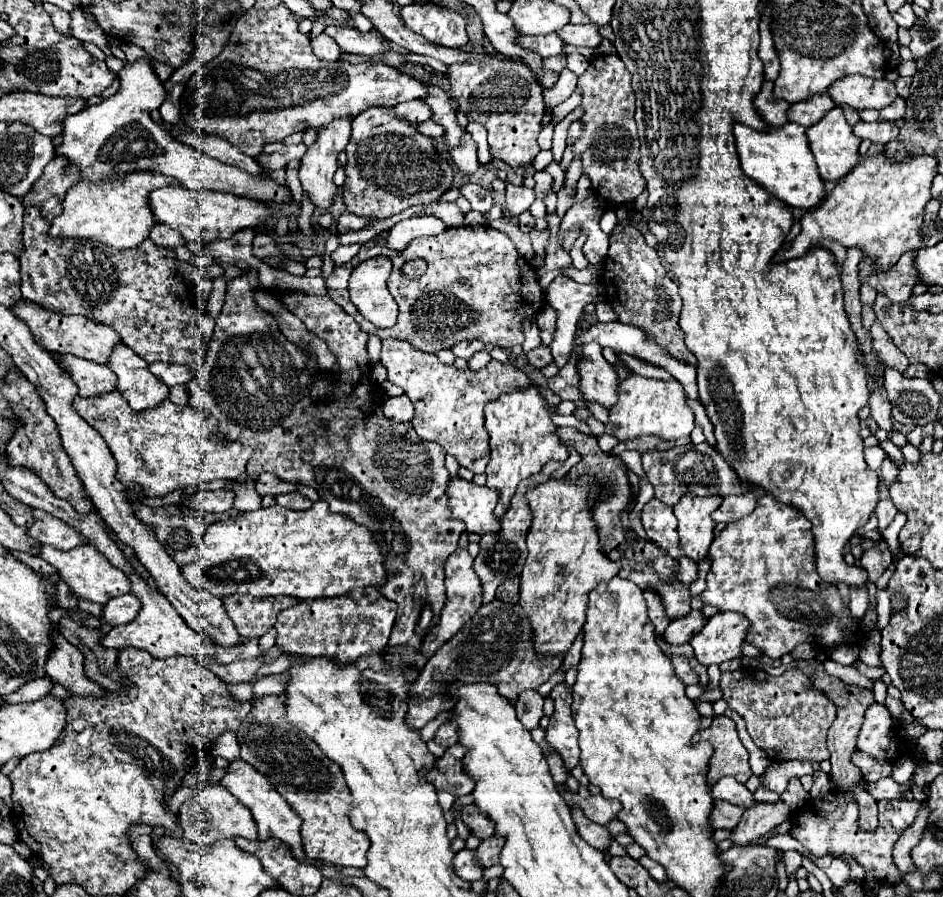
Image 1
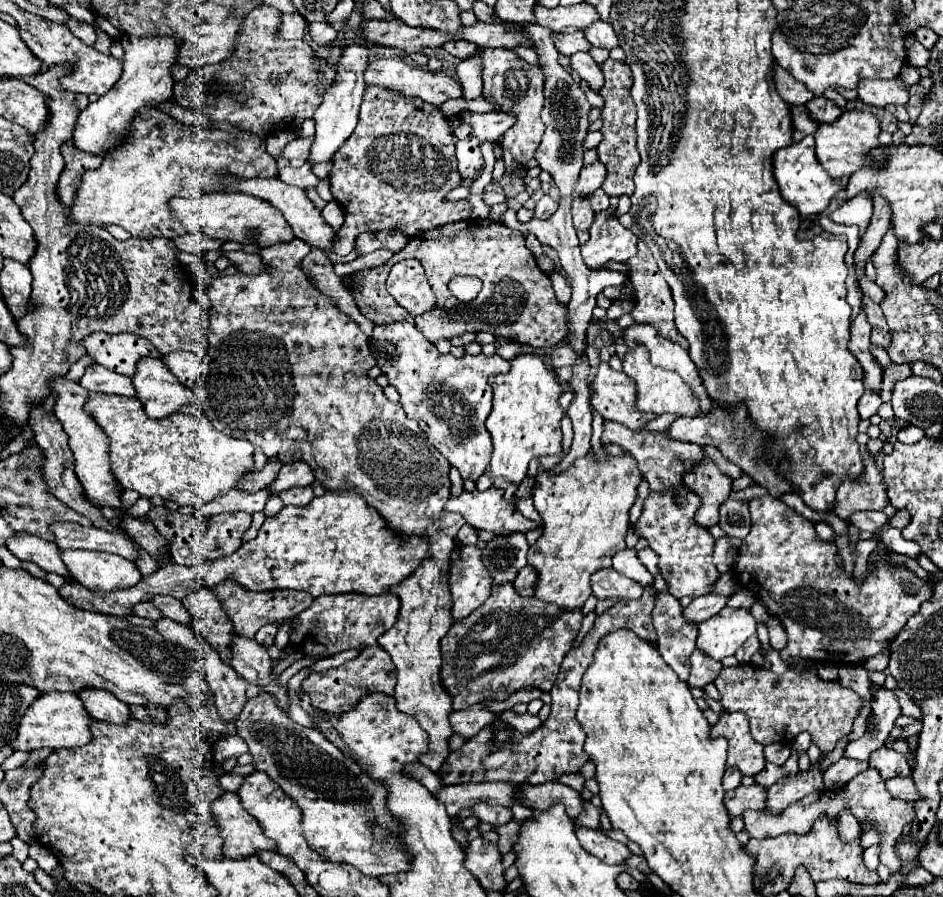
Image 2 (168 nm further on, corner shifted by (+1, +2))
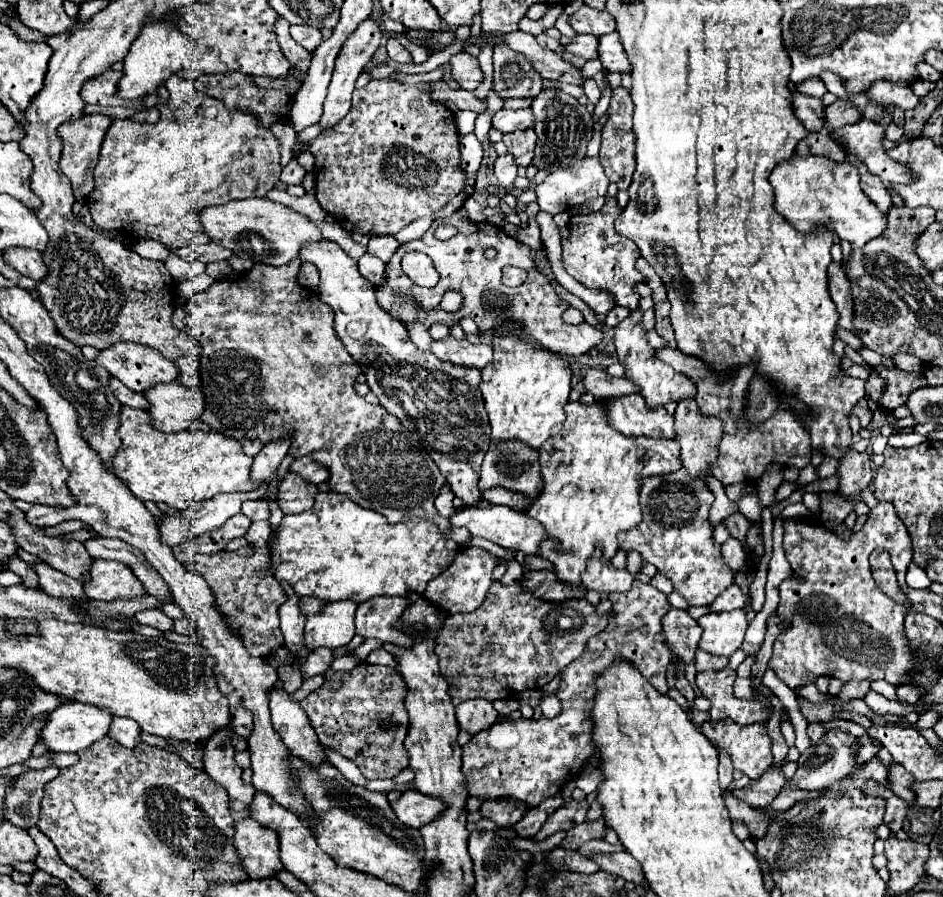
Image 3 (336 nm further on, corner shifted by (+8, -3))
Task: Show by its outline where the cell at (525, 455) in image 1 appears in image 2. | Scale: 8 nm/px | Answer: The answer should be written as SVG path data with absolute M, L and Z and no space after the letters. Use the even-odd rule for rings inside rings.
M518 355L512 359L512 367L506 375L492 379L494 405L486 419L486 429L492 435L492 459L486 467L486 475L492 485L504 492L504 500L511 500L528 473L528 463L538 455L562 455L562 431L560 419L564 409L558 405L562 393L560 383L544 361L536 355Z

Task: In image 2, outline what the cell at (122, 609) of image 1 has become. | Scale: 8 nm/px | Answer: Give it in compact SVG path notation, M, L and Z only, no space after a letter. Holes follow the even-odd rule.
M140 601L138 605L132 607L132 613L138 615L138 617L146 617L146 619L158 619L158 617L162 617L162 613L150 601Z

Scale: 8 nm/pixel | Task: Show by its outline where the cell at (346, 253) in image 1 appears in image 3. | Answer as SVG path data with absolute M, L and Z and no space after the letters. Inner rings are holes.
M371 236L367 252L381 258L387 264L397 248L399 248L399 242L393 236Z

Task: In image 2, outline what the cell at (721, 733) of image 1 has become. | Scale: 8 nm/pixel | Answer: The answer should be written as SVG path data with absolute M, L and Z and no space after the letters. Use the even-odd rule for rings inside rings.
M722 713L718 723L710 729L710 735L728 741L728 767L740 769L742 775L756 775L764 769L764 747L752 739L744 713Z

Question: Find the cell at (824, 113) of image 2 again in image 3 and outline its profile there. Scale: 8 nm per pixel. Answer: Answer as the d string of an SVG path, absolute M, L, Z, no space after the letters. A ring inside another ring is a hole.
M849 98L837 100L825 108L825 122L831 130L837 130L837 128L847 126L851 122L859 122L859 118L861 118L861 114Z

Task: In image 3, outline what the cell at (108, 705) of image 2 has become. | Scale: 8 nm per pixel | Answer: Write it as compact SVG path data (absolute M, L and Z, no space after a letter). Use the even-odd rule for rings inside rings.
M115 716L113 724L111 724L109 736L115 742L119 742L121 746L127 746L127 748L135 748L137 744L141 744L139 724L135 720L131 720L131 718L119 718L119 716Z

